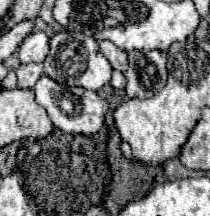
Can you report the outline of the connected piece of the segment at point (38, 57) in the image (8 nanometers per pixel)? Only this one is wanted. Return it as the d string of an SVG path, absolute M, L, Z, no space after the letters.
M39 32L37 34L29 34L21 48L19 48L19 60L21 64L29 64L29 62L43 62L49 54L49 36L45 32Z

